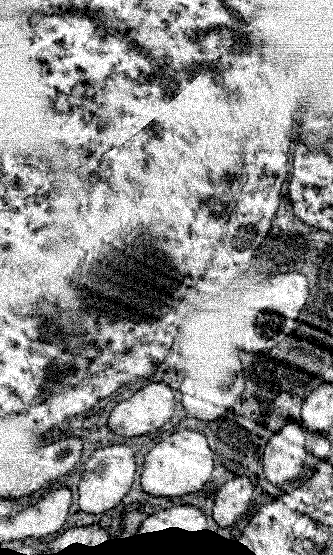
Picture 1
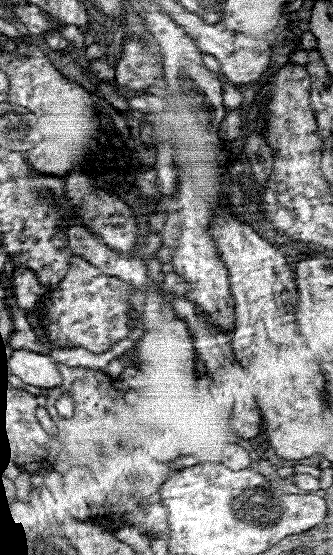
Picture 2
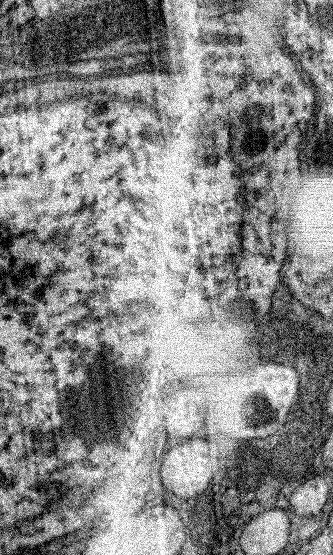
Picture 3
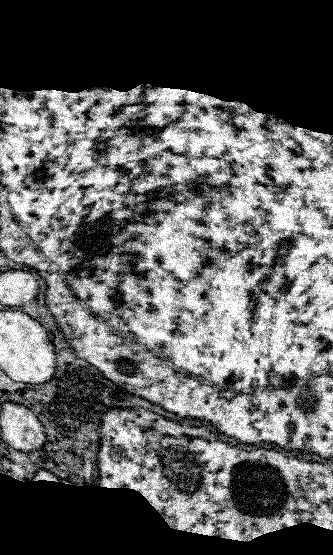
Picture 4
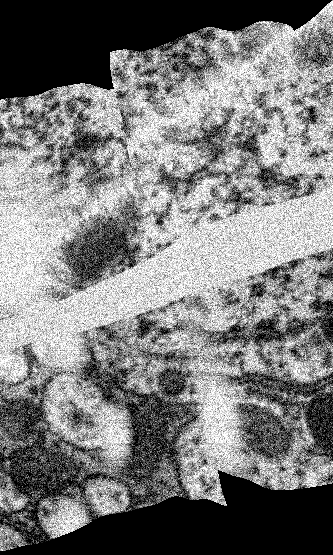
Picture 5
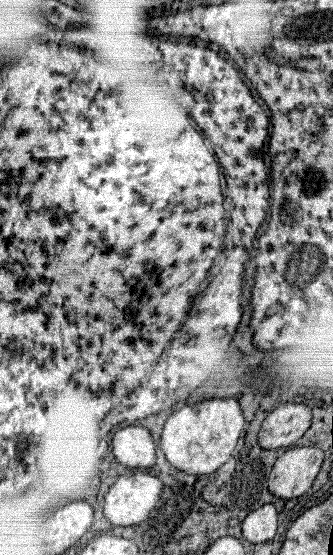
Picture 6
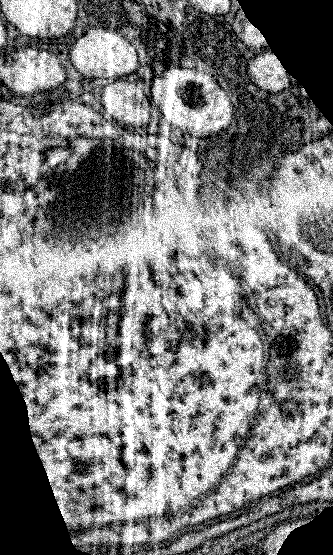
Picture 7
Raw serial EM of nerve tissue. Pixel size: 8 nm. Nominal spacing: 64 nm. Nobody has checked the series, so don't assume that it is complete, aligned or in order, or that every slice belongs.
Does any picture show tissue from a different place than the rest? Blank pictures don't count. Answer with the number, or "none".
2

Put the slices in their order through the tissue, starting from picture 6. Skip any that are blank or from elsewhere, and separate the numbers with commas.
6, 4, 5, 7, 3, 1

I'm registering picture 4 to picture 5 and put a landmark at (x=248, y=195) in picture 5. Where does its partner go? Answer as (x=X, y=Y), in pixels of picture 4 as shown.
(x=260, y=300)

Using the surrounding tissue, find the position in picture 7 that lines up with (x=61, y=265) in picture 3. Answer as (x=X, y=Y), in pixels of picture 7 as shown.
(x=83, y=364)

